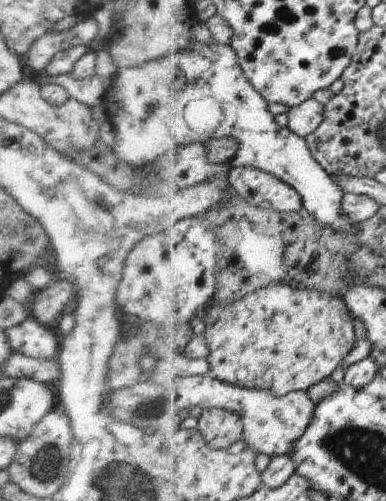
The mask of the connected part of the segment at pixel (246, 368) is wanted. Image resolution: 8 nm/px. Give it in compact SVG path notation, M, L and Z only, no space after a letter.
M285 281L279 283L273 283L266 289L260 289L256 293L250 293L246 299L240 299L236 303L230 303L230 305L220 305L218 302L212 303L211 307L204 315L207 323L206 343L209 347L208 361L212 363L212 374L218 379L237 385L238 387L245 387L246 389L270 389L274 395L278 397L284 397L289 393L297 391L309 391L314 385L322 383L325 379L332 378L334 373L338 371L338 368L342 367L345 363L346 357L354 351L354 348L358 343L358 334L356 323L354 323L355 315L349 304L338 297L328 297L321 291L312 291L312 289L296 289Z

